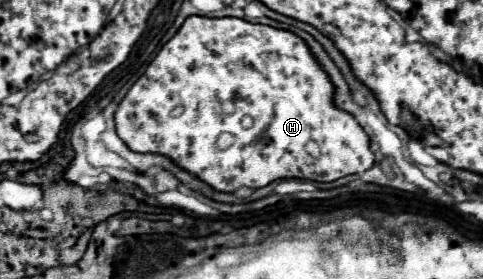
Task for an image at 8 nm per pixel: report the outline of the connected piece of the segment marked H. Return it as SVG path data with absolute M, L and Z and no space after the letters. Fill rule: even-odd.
M188 16L184 20L184 24L180 26L180 30L162 46L158 56L148 64L146 72L134 82L134 86L128 90L124 100L118 104L118 110L114 114L114 122L116 122L116 134L120 136L120 140L132 152L164 154L176 166L180 166L182 170L188 170L192 176L204 180L208 186L212 186L218 192L236 192L240 186L248 186L248 188L256 190L256 188L268 186L272 180L282 180L282 178L314 180L314 182L334 182L334 180L344 178L344 176L362 174L362 172L370 170L378 162L374 152L370 150L370 136L362 130L362 126L356 122L356 118L352 114L336 108L334 92L336 90L334 90L334 84L330 82L330 76L326 74L322 64L316 60L316 56L312 54L310 46L300 36L292 34L290 30L272 28L272 26L266 26L266 24L254 24L254 22L248 22L248 20L242 20L242 18L230 18L230 16L226 16L226 18ZM226 102L232 102L232 106L234 106L234 110L230 114L226 114L222 110L222 106ZM308 142L316 142L316 146L320 148L320 154L316 158L312 154L308 154L308 150L306 150Z

